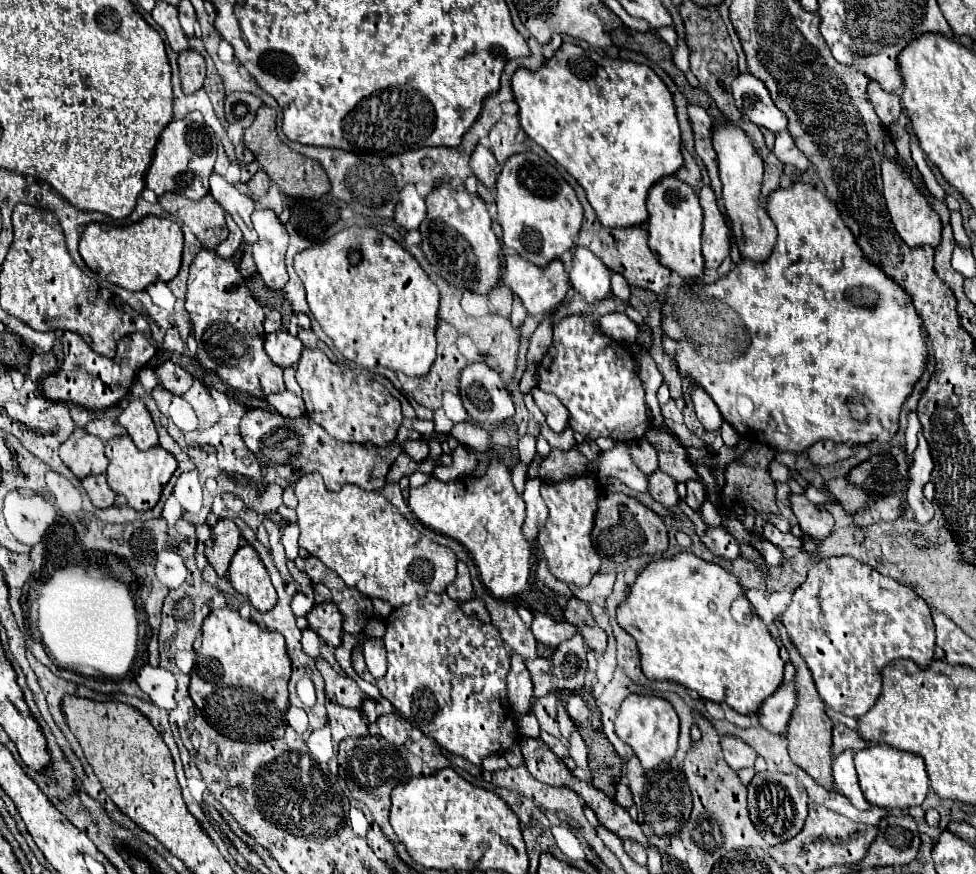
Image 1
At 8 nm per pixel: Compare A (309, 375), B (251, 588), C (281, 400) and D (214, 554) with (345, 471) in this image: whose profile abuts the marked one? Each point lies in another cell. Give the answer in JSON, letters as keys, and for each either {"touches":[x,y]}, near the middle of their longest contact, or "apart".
{"A":{"touches":[329,433]},"B":"apart","C":{"touches":[287,416]},"D":"apart"}

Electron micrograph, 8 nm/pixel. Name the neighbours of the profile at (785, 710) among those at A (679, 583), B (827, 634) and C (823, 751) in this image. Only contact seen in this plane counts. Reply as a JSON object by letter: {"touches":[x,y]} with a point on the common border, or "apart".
{"A":{"touches":[767,697]},"B":"apart","C":{"touches":[794,707]}}

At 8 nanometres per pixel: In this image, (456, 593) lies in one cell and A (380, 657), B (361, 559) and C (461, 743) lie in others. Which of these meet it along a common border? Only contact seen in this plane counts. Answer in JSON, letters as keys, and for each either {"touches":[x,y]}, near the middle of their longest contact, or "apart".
{"A":"apart","B":{"touches":[455,577]},"C":{"touches":[451,598]}}

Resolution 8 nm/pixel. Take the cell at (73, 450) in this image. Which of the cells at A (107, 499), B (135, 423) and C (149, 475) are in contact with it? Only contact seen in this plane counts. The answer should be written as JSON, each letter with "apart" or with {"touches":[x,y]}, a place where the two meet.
{"A":{"touches":[92,475]},"B":"apart","C":{"touches":[107,458]}}

